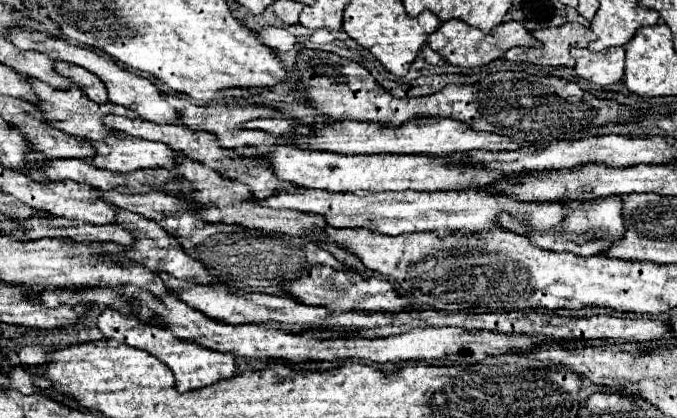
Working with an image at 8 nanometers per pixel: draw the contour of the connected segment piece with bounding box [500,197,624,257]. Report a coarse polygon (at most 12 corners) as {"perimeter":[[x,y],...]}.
{"perimeter":[[566,201],[558,233],[500,225],[540,249],[600,255],[624,233],[622,201]]}

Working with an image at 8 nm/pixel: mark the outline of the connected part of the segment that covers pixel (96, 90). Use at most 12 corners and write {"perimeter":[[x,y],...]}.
{"perimeter":[[54,63],[96,103],[108,103],[106,85],[84,67]]}

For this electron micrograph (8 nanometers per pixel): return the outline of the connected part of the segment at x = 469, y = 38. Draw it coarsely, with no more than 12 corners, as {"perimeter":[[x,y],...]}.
{"perimeter":[[442,21],[428,45],[448,63],[480,67],[510,47],[540,47],[518,21],[488,35]]}

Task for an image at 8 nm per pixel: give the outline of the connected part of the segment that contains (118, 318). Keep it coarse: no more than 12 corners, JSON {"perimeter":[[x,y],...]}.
{"perimeter":[[108,307],[98,329],[174,373],[180,393],[234,375],[234,355]]}

